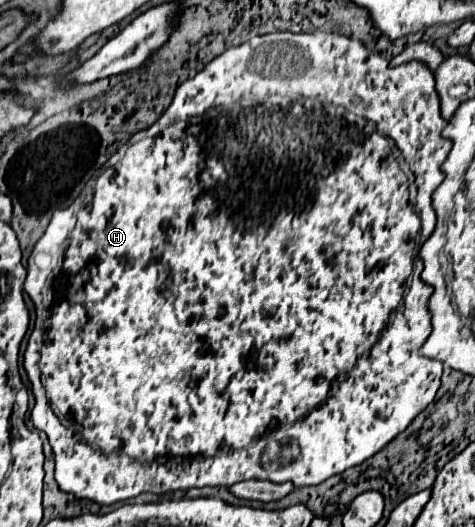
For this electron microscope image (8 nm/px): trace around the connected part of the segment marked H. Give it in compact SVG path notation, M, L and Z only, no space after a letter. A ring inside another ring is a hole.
M339 33L257 35L239 47L227 49L223 55L207 63L195 77L181 83L169 109L155 125L149 127L149 135L129 145L125 157L99 175L91 201L81 209L83 197L79 197L67 209L53 213L45 235L37 241L29 257L23 289L37 307L45 307L45 317L49 319L45 339L39 337L37 341L31 333L25 349L23 365L35 395L35 407L31 409L29 419L35 429L47 433L55 455L55 481L59 489L73 493L77 499L113 505L145 491L167 493L191 487L231 487L247 479L267 479L273 483L291 481L295 487L319 485L325 479L373 457L403 429L407 429L407 425L433 401L443 373L441 361L419 355L419 347L431 335L427 301L433 289L419 279L423 263L419 257L413 259L415 237L419 231L425 241L435 227L431 193L437 189L439 181L443 181L441 163L451 151L451 141L441 137L443 127L445 119L439 111L435 73L427 65L411 61L407 65L389 67L385 57L367 51L361 41L353 41ZM393 147L401 151L405 163L415 175L417 198L414 209L409 205L407 175L399 167ZM41 289L49 291L47 301L51 305L41 305Z

